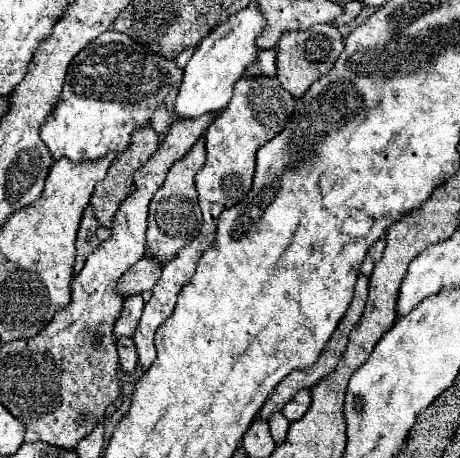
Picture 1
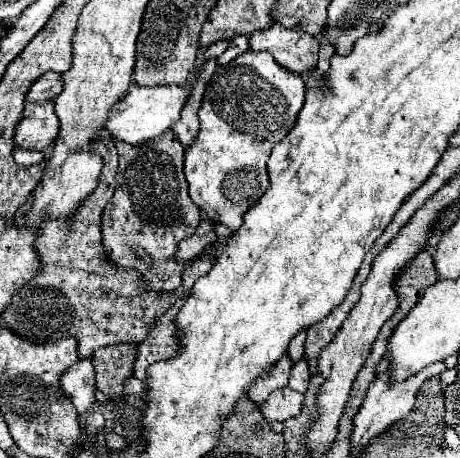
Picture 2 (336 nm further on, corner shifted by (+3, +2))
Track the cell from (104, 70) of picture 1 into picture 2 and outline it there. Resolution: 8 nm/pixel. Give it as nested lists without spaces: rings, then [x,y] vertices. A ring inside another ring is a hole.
[[[27,102],[13,140],[19,148],[43,152],[55,140],[59,129],[59,119],[53,114],[53,102]]]

